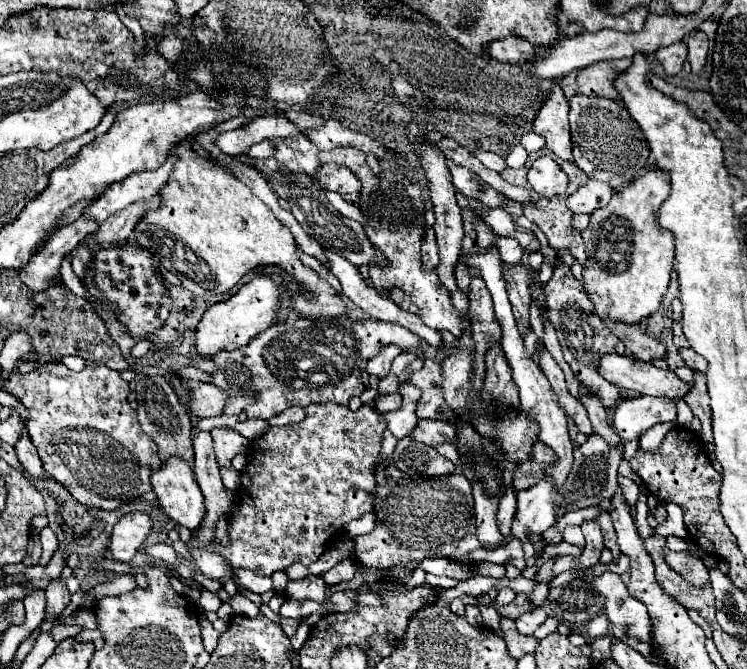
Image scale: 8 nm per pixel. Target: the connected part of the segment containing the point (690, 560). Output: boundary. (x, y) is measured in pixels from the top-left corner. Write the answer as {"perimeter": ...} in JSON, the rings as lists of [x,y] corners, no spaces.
{"perimeter":[[[666,550],[666,558],[668,558],[668,564],[676,572],[682,572],[684,578],[688,578],[688,582],[692,582],[694,586],[702,586],[704,582],[708,582],[706,566],[702,566],[702,562],[698,558],[694,558],[692,554]]]}

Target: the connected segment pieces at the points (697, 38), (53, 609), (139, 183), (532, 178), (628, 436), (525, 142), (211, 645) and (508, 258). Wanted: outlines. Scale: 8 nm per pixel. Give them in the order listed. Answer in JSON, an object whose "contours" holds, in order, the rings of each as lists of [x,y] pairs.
{"contours":[[[[692,32],[692,34],[688,34],[686,44],[688,44],[688,62],[692,64],[692,72],[698,74],[706,64],[708,38],[704,32]]],[[[52,580],[50,586],[46,588],[46,614],[60,616],[64,608],[70,604],[70,592],[64,588],[62,580]]],[[[170,156],[166,160],[166,164],[162,164],[158,170],[144,170],[140,174],[128,176],[124,182],[116,182],[112,186],[108,186],[108,190],[102,194],[102,198],[86,208],[84,216],[104,222],[110,214],[122,210],[130,202],[156,196],[166,186],[174,162],[176,162],[176,156]]],[[[547,156],[538,158],[528,171],[527,180],[542,196],[564,194],[568,187],[568,177],[555,162],[547,162]]],[[[640,396],[622,400],[614,408],[614,430],[622,442],[638,440],[650,426],[662,422],[676,422],[676,402],[670,398]]],[[[534,132],[522,136],[522,142],[520,144],[526,148],[526,152],[538,152],[538,150],[544,148],[544,140],[538,134],[534,134]]],[[[200,616],[200,632],[202,632],[202,642],[204,642],[204,650],[212,652],[218,644],[218,632],[214,630],[212,622],[206,620],[206,616]]],[[[498,238],[494,242],[494,246],[498,248],[498,254],[500,254],[500,260],[506,262],[506,264],[516,264],[520,262],[522,254],[524,254],[524,248],[518,244],[516,238]]]]}

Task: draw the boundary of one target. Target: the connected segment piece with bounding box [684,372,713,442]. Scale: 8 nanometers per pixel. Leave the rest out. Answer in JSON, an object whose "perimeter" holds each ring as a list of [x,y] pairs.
{"perimeter":[[[696,372],[694,374],[694,392],[684,398],[692,410],[692,414],[698,418],[701,422],[700,436],[710,442],[713,438],[712,432],[712,412],[710,412],[710,398],[708,398],[708,392],[706,392],[706,378],[704,374]]]}

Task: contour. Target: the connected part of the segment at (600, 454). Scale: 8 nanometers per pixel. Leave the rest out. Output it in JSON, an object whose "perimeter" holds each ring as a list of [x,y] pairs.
{"perimeter":[[[592,434],[586,444],[574,450],[574,464],[562,488],[556,490],[552,480],[544,478],[536,486],[518,492],[518,510],[512,520],[512,536],[524,544],[526,540],[530,540],[528,534],[542,534],[554,524],[556,510],[572,512],[572,510],[580,510],[588,506],[598,506],[602,500],[612,498],[618,486],[616,474],[618,474],[618,464],[622,460],[620,456],[622,456],[620,450],[616,450],[614,446],[608,446],[598,434]]]}

